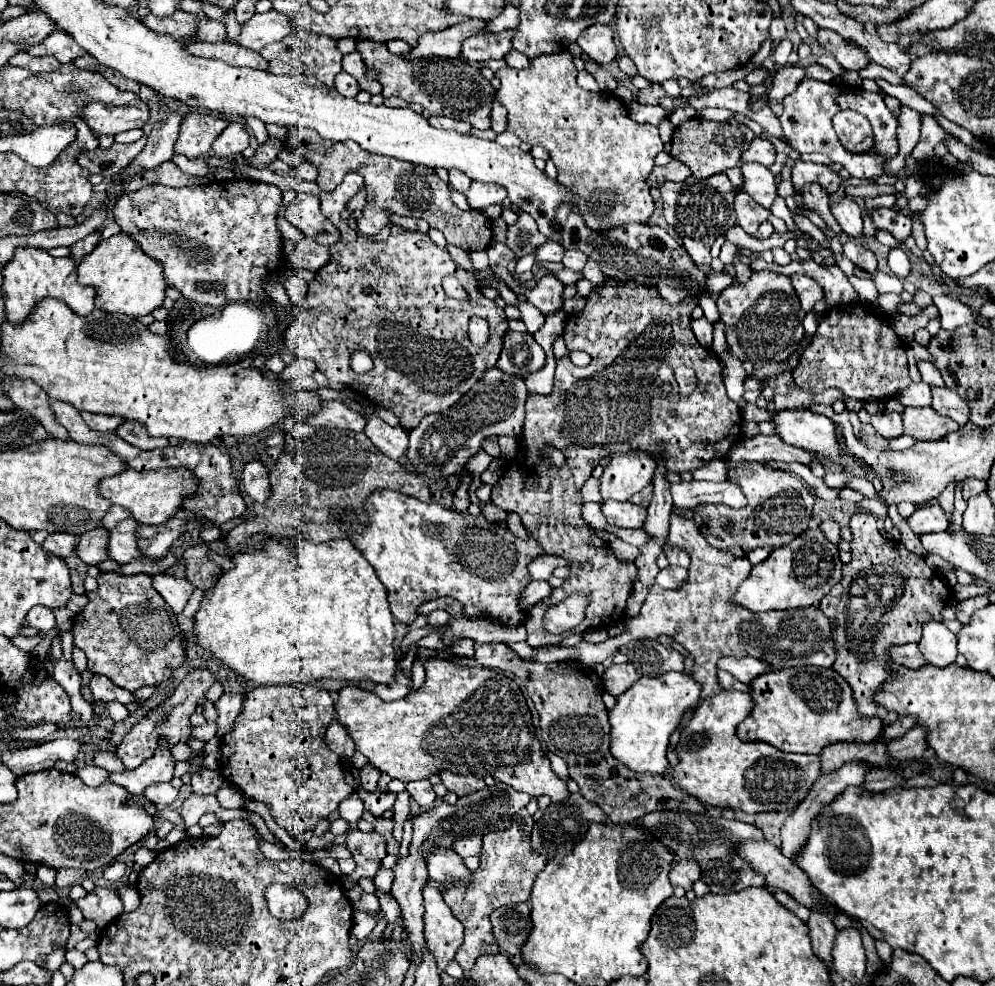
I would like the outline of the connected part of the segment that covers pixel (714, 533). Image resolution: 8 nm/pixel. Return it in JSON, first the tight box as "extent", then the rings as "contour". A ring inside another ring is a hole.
{"extent":[694,464,814,556],"contour":[[[736,464],[728,468],[726,480],[738,484],[748,500],[740,510],[732,510],[726,504],[698,504],[694,508],[694,522],[710,546],[718,550],[732,550],[736,556],[746,556],[760,546],[784,546],[796,536],[804,534],[810,526],[814,494],[792,472],[772,470],[768,464]],[[726,526],[730,526],[732,538],[726,538]]]}

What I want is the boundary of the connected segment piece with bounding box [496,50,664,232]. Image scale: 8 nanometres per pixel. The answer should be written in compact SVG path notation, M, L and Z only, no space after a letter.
M556 52L544 54L530 60L530 66L524 70L500 68L496 78L502 82L502 88L496 92L496 100L508 108L508 132L516 134L522 142L530 146L544 146L550 154L550 160L558 168L558 184L570 186L570 192L576 196L574 208L584 218L586 226L596 232L616 228L618 224L638 222L646 224L654 212L654 200L650 196L650 186L646 184L648 174L654 168L654 158L662 152L664 144L658 136L658 128L652 124L636 124L630 120L626 106L614 94L608 92L586 92L576 84L576 68L572 64L572 54Z

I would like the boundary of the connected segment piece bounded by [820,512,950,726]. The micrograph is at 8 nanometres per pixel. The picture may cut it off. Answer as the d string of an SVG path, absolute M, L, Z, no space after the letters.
M856 512L850 518L852 528L852 560L842 566L842 580L822 598L820 608L834 624L834 640L838 658L834 670L846 678L854 692L858 712L862 716L878 716L884 726L892 724L898 714L874 704L874 694L890 680L888 648L908 642L920 642L922 624L914 620L918 612L928 612L934 620L942 620L942 608L950 596L948 584L940 574L926 566L924 558L908 552L898 540L884 540L876 528L872 514Z

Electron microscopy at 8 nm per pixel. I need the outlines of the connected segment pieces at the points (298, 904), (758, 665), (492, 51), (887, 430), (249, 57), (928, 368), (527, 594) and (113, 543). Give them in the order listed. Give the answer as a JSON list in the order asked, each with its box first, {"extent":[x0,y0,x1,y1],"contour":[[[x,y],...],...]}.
[{"extent":[266,884,306,920],"contour":[[[272,884],[266,888],[266,900],[270,914],[280,920],[294,920],[304,914],[306,898],[304,894],[288,884]]]},{"extent":[718,656,770,684],"contour":[[[732,656],[720,658],[718,660],[718,668],[732,672],[732,676],[738,678],[740,682],[744,682],[744,684],[752,682],[756,676],[764,674],[766,670],[770,670],[770,666],[766,666],[760,660],[756,662],[754,658],[732,658]]]},{"extent":[462,30,512,62],"contour":[[[510,30],[500,34],[474,34],[462,42],[462,60],[466,62],[486,62],[492,58],[504,58],[506,52],[512,50]]]},{"extent":[870,412,904,438],"contour":[[[880,412],[880,414],[874,414],[870,418],[870,424],[884,438],[896,438],[896,436],[904,434],[900,412]]]},{"extent":[186,42,268,70],"contour":[[[196,42],[196,44],[190,44],[186,46],[186,50],[192,54],[192,56],[200,56],[200,58],[218,58],[230,66],[248,66],[248,68],[258,68],[258,70],[268,70],[268,64],[266,60],[254,52],[254,50],[248,50],[244,46],[238,46],[238,44],[232,44],[232,42]]]},{"extent":[916,360,944,386],"contour":[[[918,360],[916,366],[918,366],[918,370],[920,370],[920,374],[922,374],[922,380],[924,380],[926,384],[932,384],[932,386],[944,386],[942,376],[940,376],[938,368],[936,368],[932,362],[928,362],[928,360]]]},{"extent":[520,580,552,610],"contour":[[[532,580],[532,582],[522,590],[522,604],[520,604],[520,608],[522,608],[522,610],[528,610],[530,606],[542,602],[542,598],[546,598],[546,596],[550,594],[550,590],[552,590],[552,588],[548,586],[548,582],[536,582],[536,580]]]},{"extent":[108,518,138,564],"contour":[[[126,518],[122,522],[118,522],[108,536],[108,556],[118,562],[118,564],[126,564],[134,558],[138,558],[138,542],[134,538],[138,524],[132,518]]]}]

